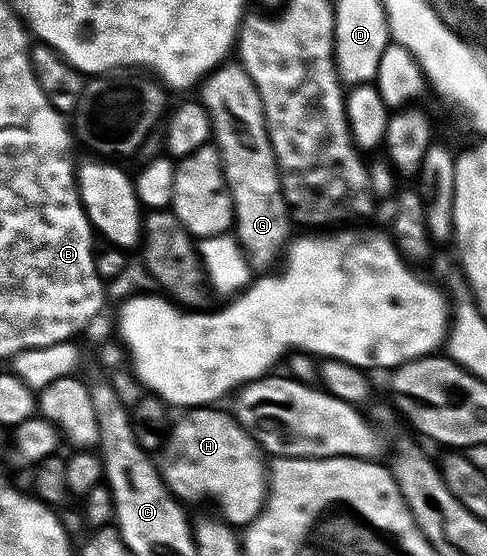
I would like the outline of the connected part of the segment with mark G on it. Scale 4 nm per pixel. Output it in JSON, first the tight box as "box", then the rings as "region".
{"box":[200,61,292,268],"region":[[[227,61],[215,67],[202,80],[201,91],[200,102],[210,115],[212,139],[222,156],[222,172],[226,174],[226,185],[234,199],[236,238],[251,268],[273,268],[270,266],[279,262],[291,242],[292,220],[286,210],[286,198],[282,195],[278,162],[274,160],[270,135],[266,132],[266,114],[260,93],[238,61]]]}

